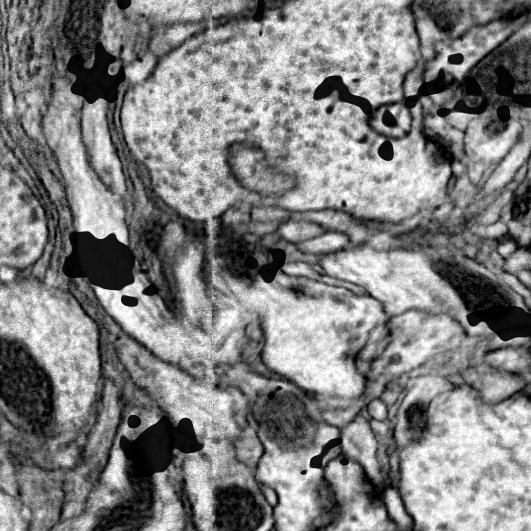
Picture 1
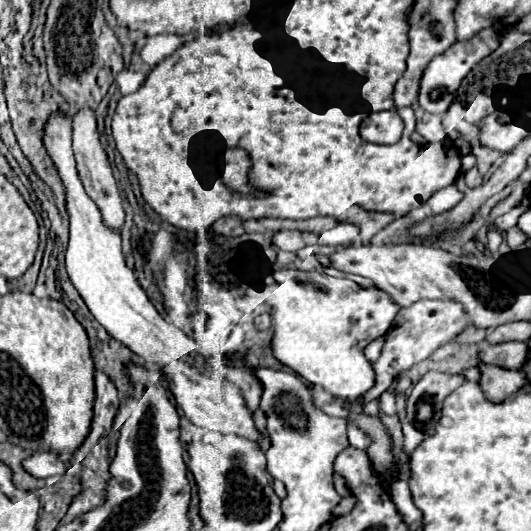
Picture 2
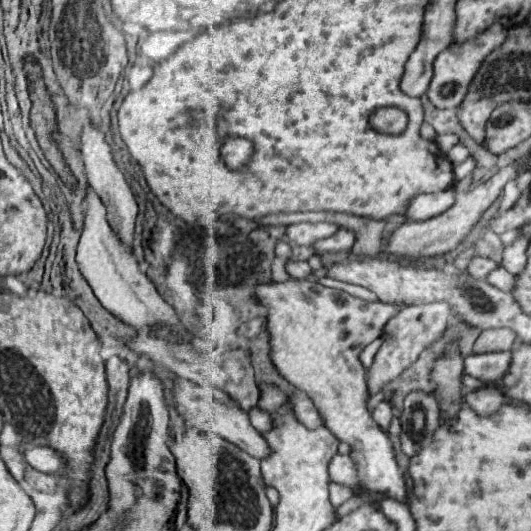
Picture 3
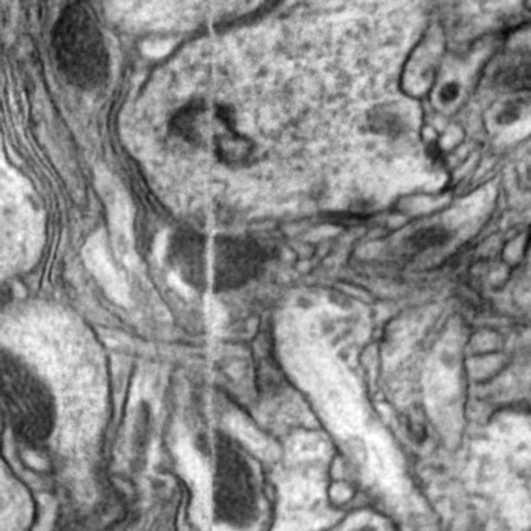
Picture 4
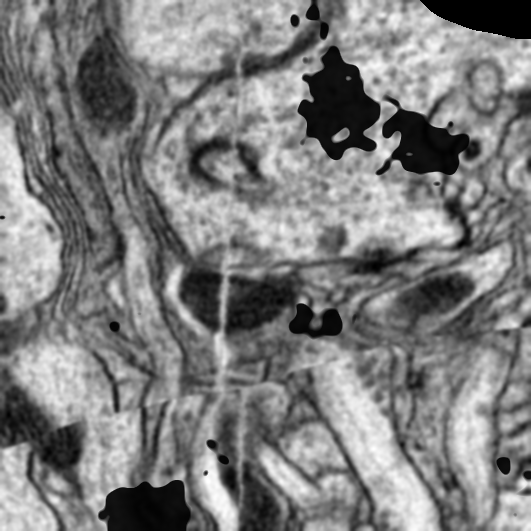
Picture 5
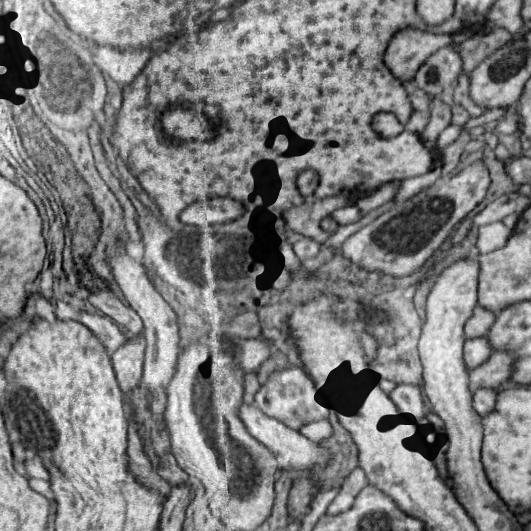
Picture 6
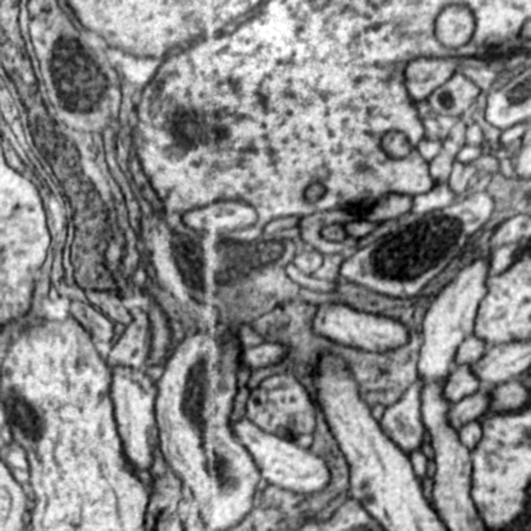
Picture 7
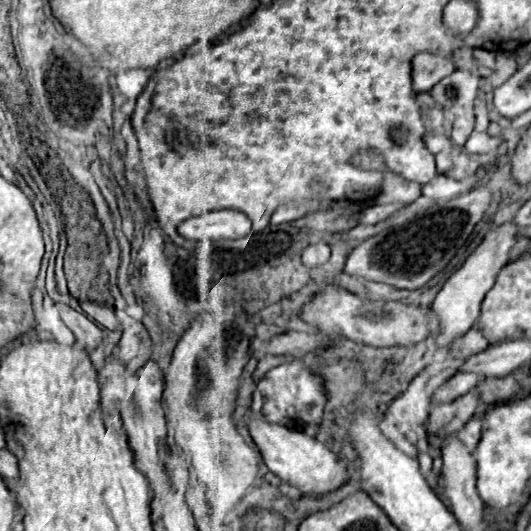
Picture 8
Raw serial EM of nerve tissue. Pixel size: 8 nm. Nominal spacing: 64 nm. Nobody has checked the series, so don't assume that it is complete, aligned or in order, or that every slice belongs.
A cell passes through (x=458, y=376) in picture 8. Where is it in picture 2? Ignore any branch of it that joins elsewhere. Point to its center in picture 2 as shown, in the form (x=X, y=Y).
(x=514, y=355)

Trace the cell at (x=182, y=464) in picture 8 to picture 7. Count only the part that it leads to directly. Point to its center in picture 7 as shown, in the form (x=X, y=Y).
(x=167, y=491)

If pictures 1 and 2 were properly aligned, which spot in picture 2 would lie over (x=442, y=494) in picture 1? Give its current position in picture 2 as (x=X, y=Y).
(x=450, y=486)

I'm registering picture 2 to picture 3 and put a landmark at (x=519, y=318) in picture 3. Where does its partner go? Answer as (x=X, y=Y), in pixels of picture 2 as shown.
(x=527, y=310)

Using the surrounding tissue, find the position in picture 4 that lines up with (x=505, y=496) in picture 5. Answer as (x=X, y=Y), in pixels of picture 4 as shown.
(x=477, y=445)

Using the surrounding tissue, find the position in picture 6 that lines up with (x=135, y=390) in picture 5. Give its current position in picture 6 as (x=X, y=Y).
(x=132, y=358)

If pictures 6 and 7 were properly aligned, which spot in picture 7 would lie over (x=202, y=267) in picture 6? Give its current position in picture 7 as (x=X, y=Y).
(x=203, y=271)

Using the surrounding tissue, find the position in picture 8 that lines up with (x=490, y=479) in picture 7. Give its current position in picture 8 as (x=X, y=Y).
(x=497, y=470)

